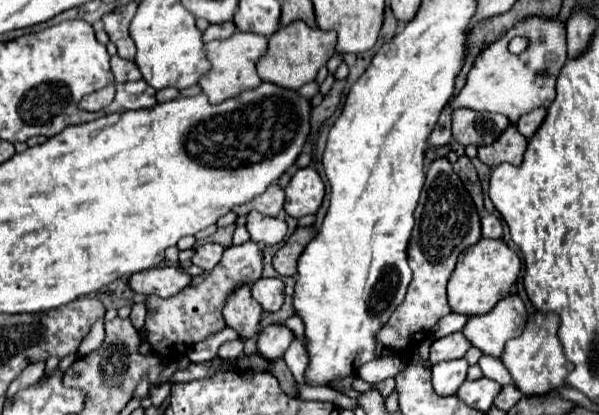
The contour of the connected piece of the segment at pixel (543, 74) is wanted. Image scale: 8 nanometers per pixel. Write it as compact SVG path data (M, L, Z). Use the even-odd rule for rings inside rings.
M539 17L525 19L517 23L507 35L491 47L487 47L477 59L475 65L467 77L465 87L461 93L445 105L445 109L439 115L439 121L429 135L429 147L443 147L451 143L451 115L455 109L473 109L473 111L489 111L489 113L501 113L511 123L517 123L519 117L525 113L537 109L537 107L549 107L555 101L555 83L559 77L559 71L563 69L567 61L567 49L565 49L565 27L561 23L543 21ZM513 37L525 37L529 40L529 49L521 55L513 55L507 45Z

